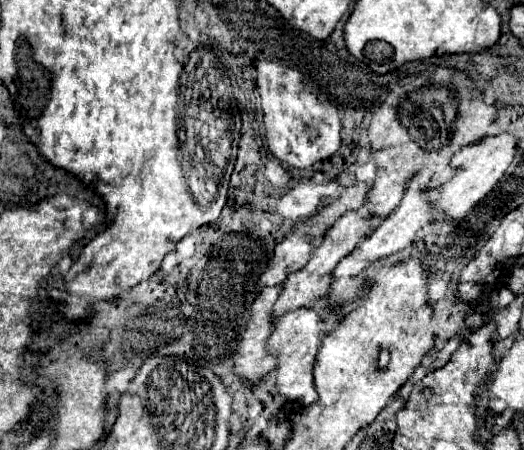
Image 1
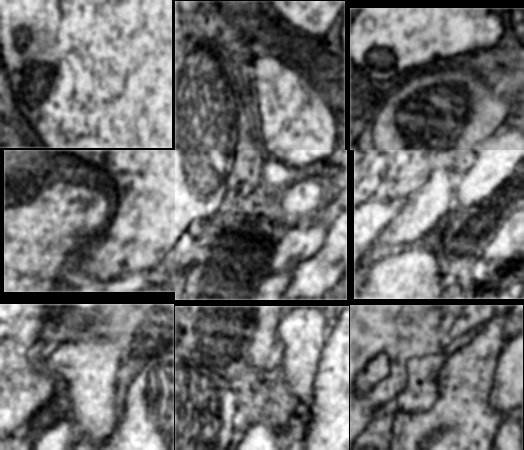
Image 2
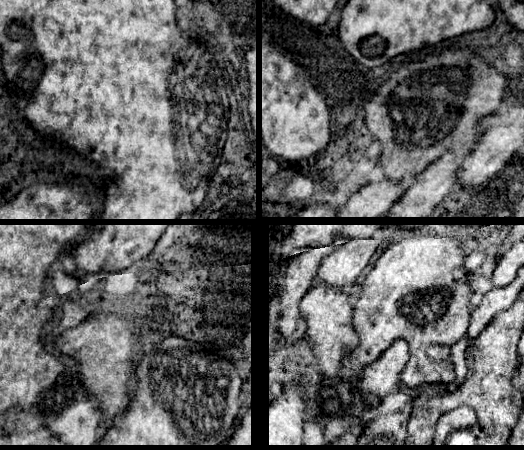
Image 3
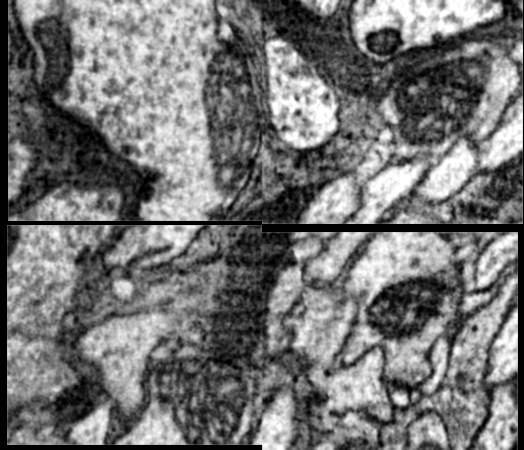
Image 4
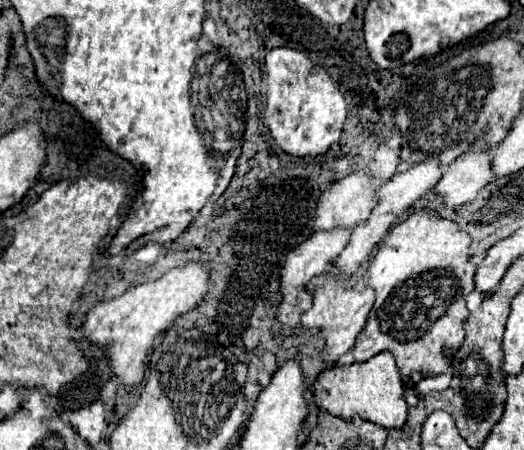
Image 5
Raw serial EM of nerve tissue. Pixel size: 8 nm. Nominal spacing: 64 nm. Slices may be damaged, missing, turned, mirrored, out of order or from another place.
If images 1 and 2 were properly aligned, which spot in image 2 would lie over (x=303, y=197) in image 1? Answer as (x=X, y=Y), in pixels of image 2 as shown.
(x=300, y=196)

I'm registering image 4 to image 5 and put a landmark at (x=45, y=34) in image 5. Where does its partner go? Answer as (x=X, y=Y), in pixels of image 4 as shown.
(x=52, y=30)

